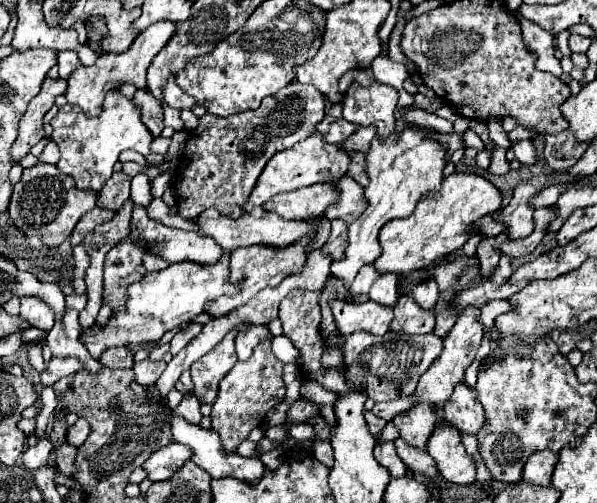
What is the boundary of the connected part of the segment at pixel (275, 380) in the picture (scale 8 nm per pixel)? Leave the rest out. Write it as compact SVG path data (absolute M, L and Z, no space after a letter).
M271 339L263 341L255 347L251 359L245 363L237 363L219 383L217 401L213 403L211 419L213 429L221 435L225 451L233 453L237 445L247 439L251 429L255 429L267 415L269 409L273 409L277 403L285 399L285 385L281 379L283 363L273 355L271 351Z

